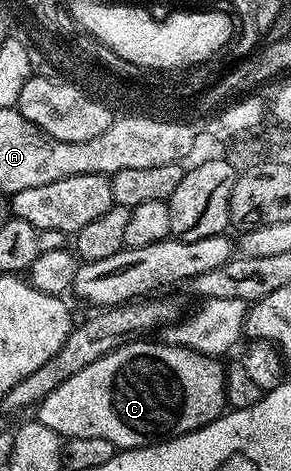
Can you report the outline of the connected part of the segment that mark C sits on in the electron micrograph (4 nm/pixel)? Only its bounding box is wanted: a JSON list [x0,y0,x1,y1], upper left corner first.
[37,341,227,449]

